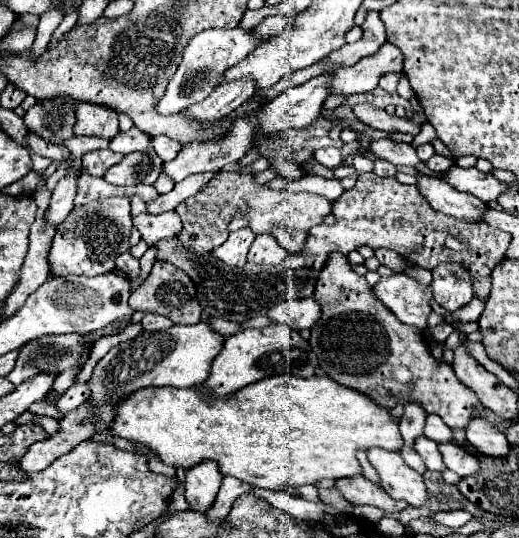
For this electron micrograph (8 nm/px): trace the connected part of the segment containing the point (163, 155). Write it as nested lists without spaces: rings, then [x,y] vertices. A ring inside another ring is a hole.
[[[159,134],[159,136],[153,136],[153,148],[155,148],[155,152],[159,154],[159,158],[163,160],[163,162],[169,162],[169,160],[173,160],[175,156],[177,156],[177,152],[181,150],[181,144],[179,142],[175,142],[175,140],[171,140],[171,138],[167,138],[165,134]]]

